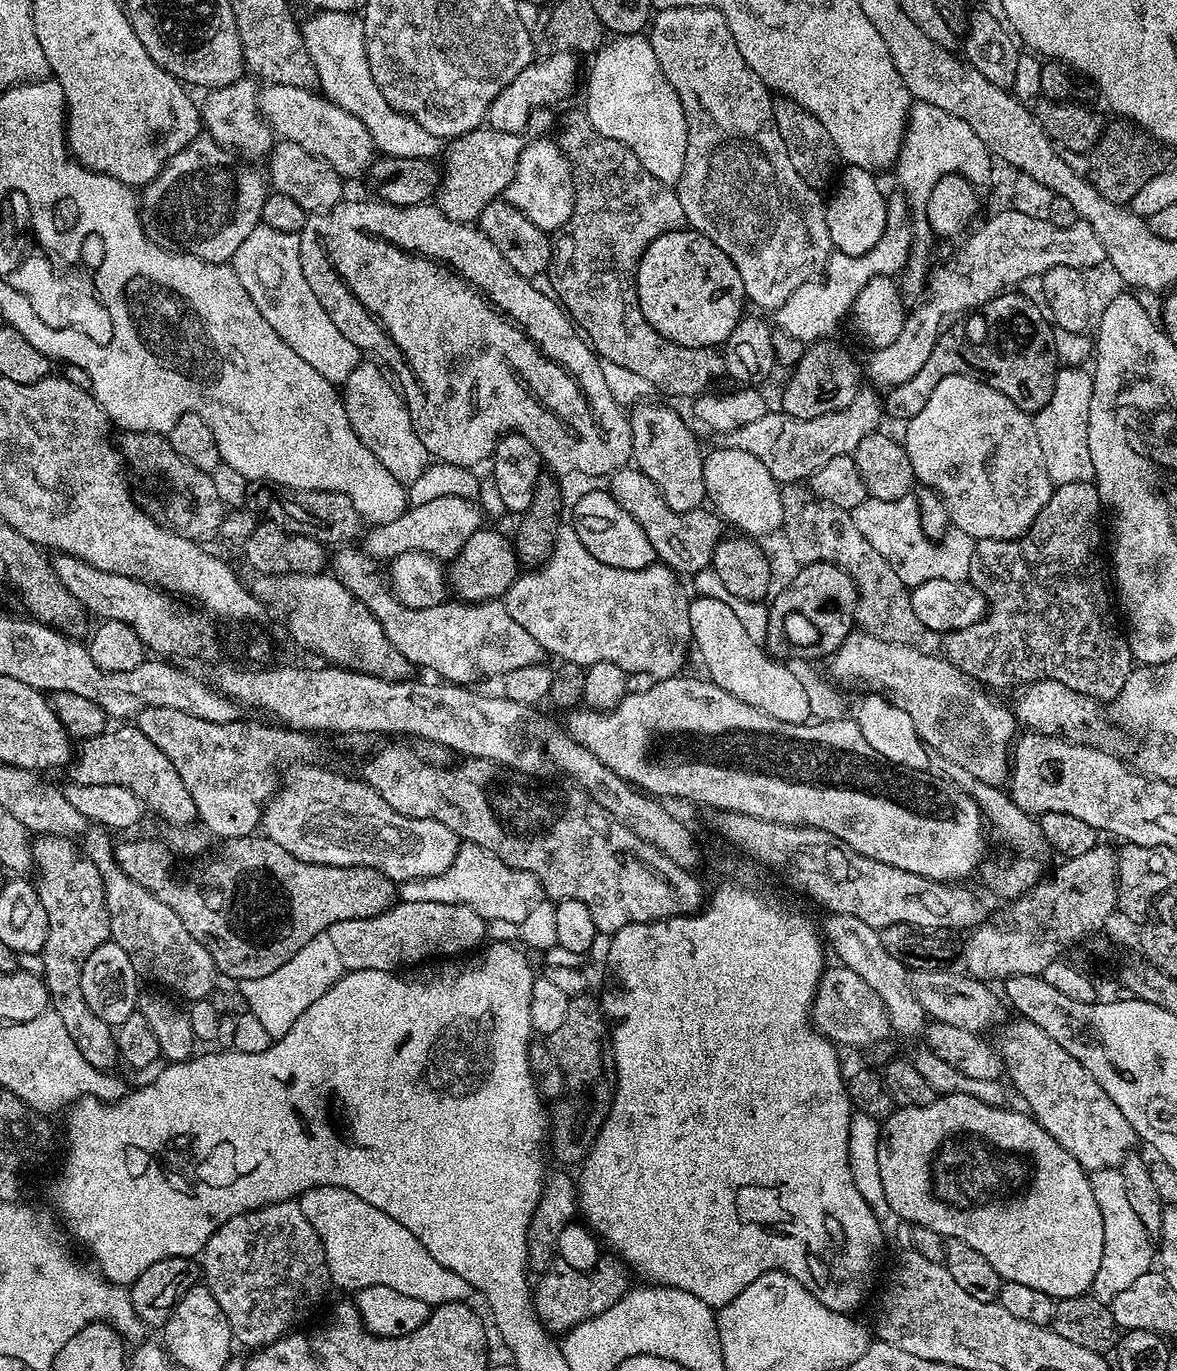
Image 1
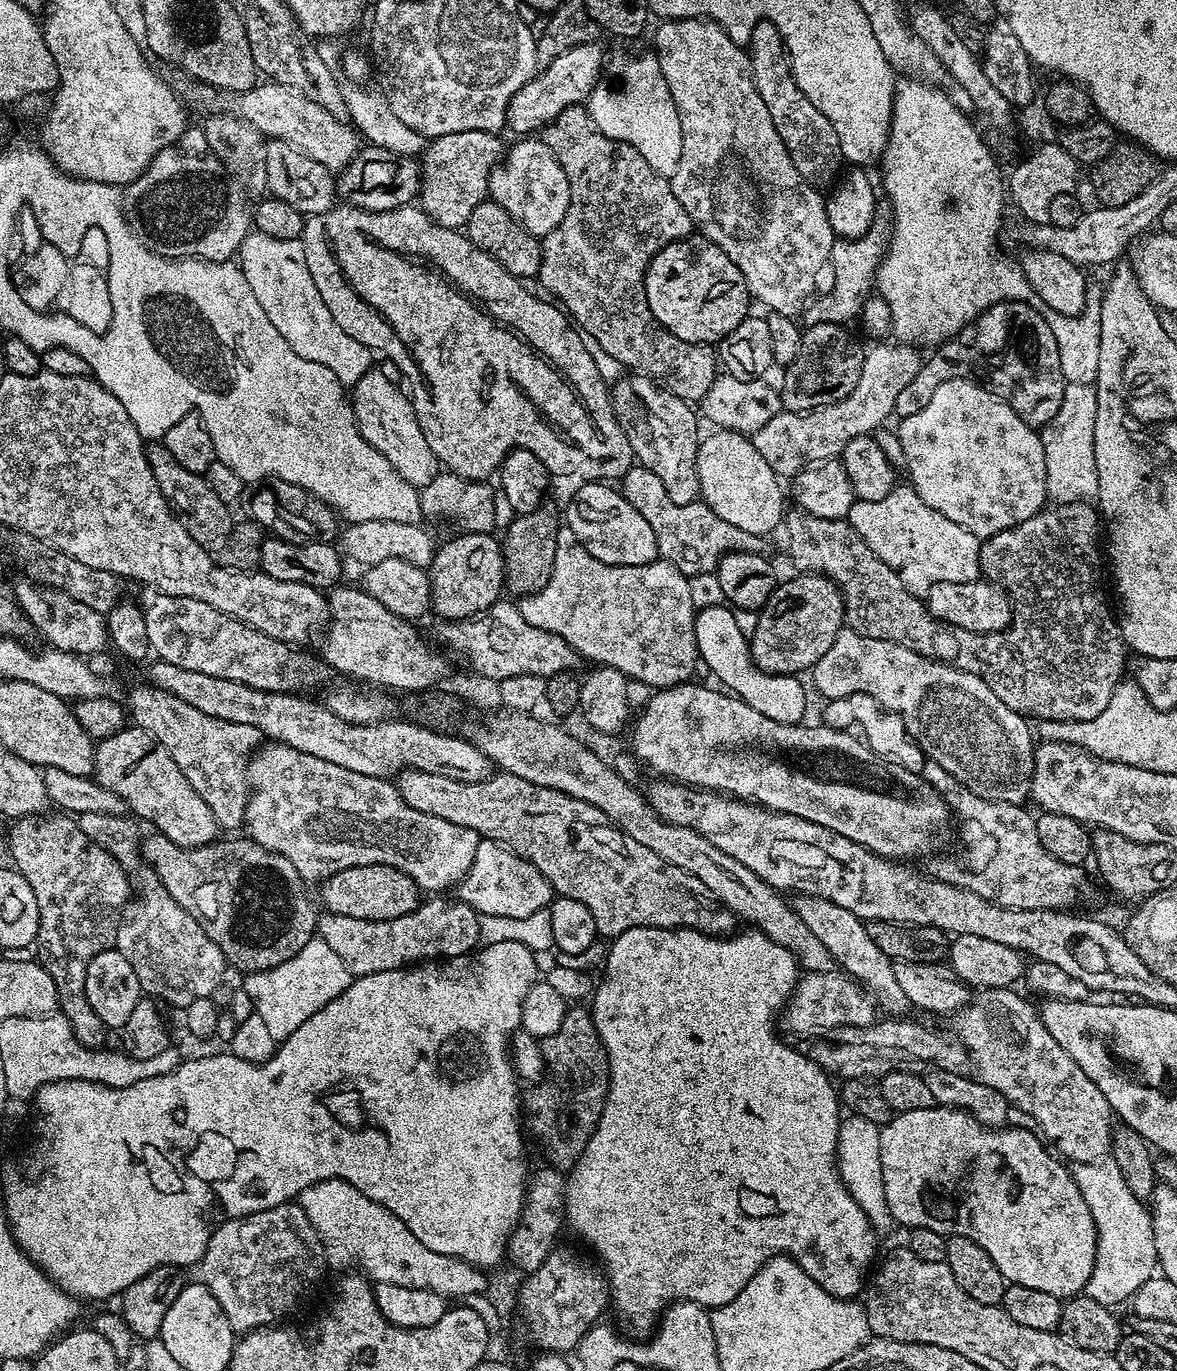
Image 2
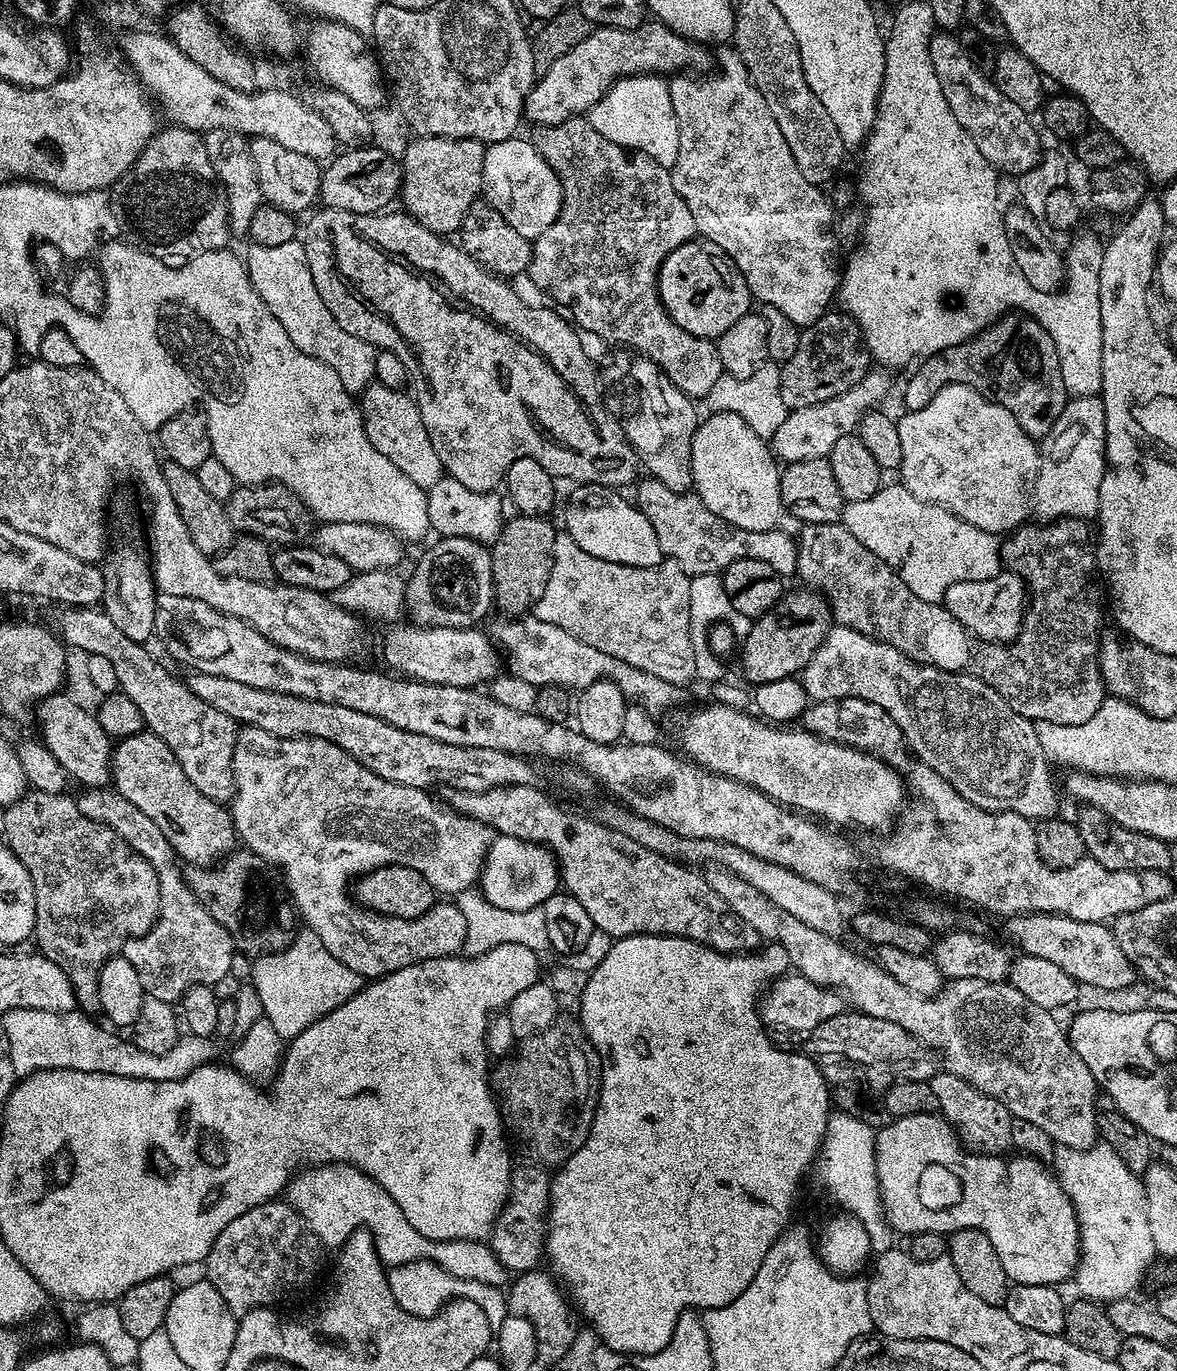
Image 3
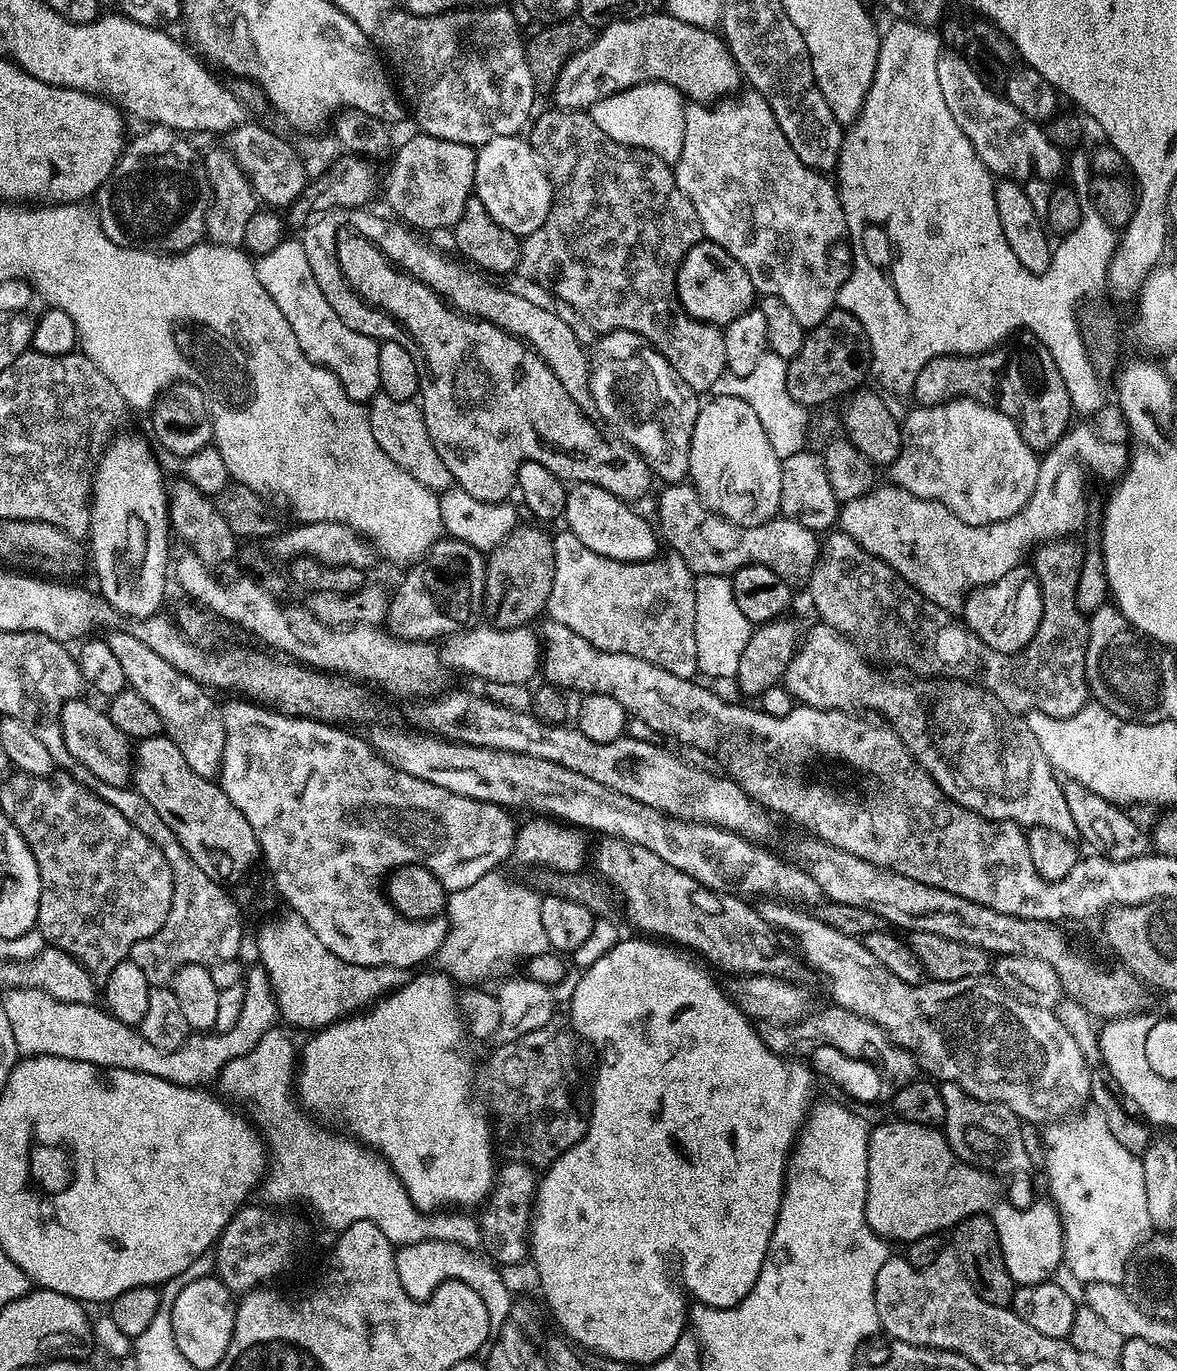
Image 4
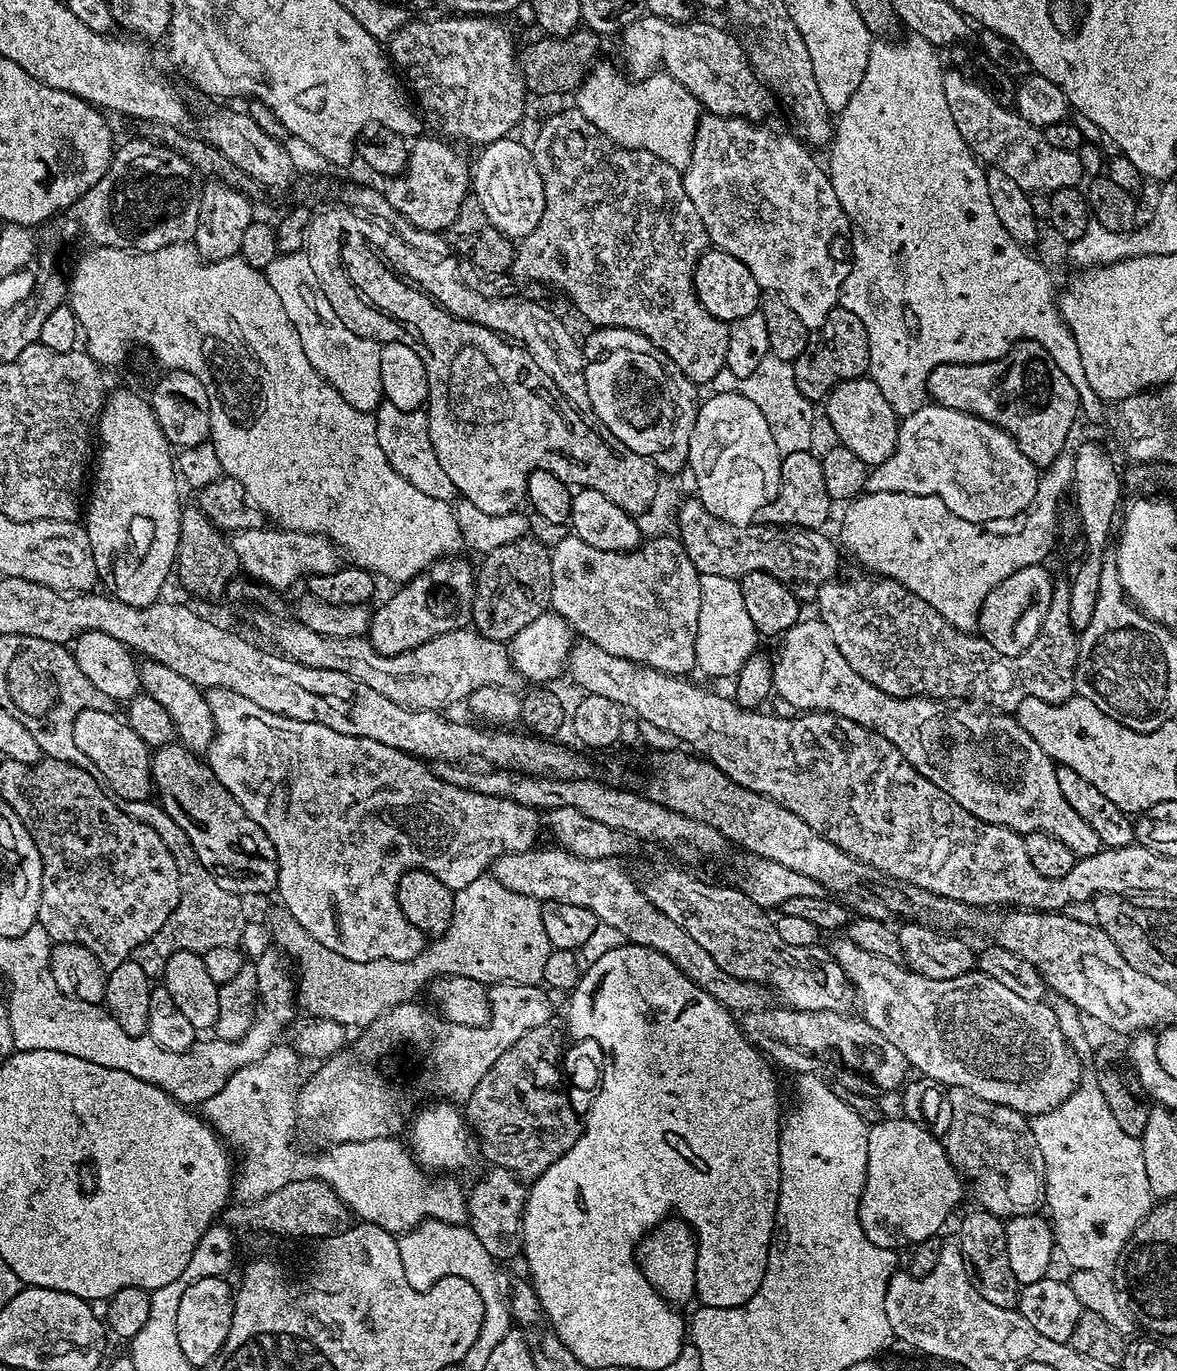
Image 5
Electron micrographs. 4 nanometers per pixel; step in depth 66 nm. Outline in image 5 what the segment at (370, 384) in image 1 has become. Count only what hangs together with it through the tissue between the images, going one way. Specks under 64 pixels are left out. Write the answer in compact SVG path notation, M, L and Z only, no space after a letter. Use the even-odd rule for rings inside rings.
M385 402L374 413L374 430L378 434L380 455L386 457L388 464L394 466L394 470L398 470L398 474L402 474L410 486L416 487L421 496L434 498L437 502L448 502L457 495L454 482L450 482L446 470L442 470L438 462L438 454L434 454L428 433L427 411L401 410Z

